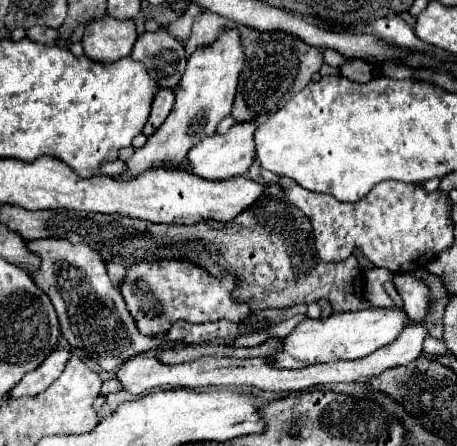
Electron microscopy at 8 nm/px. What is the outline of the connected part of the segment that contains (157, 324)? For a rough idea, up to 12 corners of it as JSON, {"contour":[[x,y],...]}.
{"contour":[[185,261],[129,267],[121,295],[143,335],[177,319],[247,319],[219,281]]}

